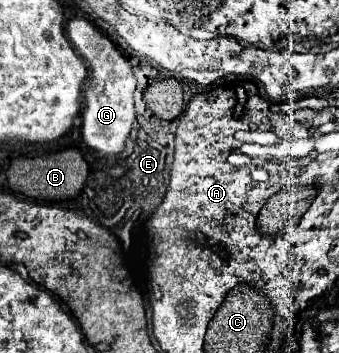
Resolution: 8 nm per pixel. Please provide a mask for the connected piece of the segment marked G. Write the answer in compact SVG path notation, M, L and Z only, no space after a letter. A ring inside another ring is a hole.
M71 18L67 22L67 36L73 44L73 48L83 56L83 60L89 64L89 76L85 82L85 90L83 90L83 98L85 98L85 106L83 106L83 126L81 126L81 134L83 140L89 148L93 148L95 152L109 156L109 154L119 154L125 146L125 140L129 138L129 132L133 128L135 122L135 108L133 108L133 92L135 92L135 84L137 80L133 78L131 72L131 64L127 62L127 58L113 46L113 42L103 36L89 20L85 18Z

